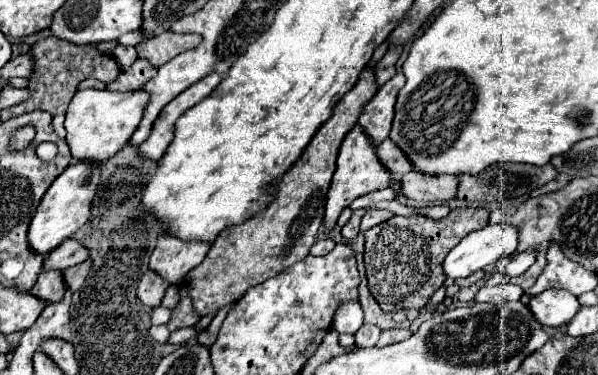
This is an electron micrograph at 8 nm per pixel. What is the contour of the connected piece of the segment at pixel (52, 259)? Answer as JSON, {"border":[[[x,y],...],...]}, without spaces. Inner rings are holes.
{"border":[[[65,239],[57,249],[53,249],[51,253],[45,255],[43,261],[43,269],[67,269],[73,267],[77,263],[83,263],[89,257],[89,251],[85,247],[81,247],[81,243],[73,241],[73,239]]]}

